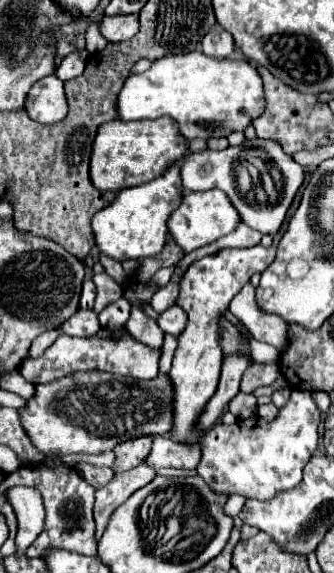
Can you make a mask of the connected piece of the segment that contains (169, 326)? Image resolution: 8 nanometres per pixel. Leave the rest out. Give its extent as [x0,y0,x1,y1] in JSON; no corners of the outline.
[158,306,188,336]

